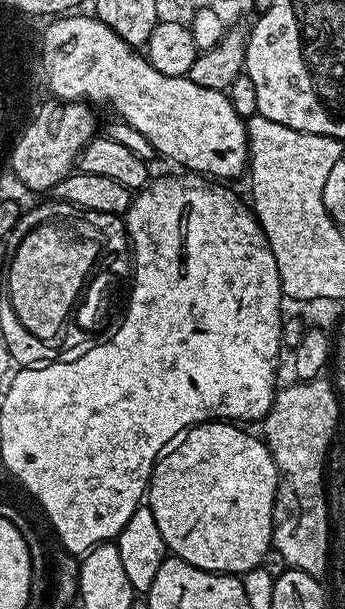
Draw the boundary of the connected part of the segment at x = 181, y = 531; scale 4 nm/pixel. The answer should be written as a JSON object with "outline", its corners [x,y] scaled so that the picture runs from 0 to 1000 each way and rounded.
{"outline":[[[655,691],[557,698],[528,713],[516,729],[487,736],[452,757],[420,811],[420,828],[443,839],[443,852],[455,852],[467,885],[487,903],[536,924],[609,941],[719,941],[728,934],[754,933],[765,926],[762,913],[791,901],[786,860],[809,775],[771,722],[739,719],[704,704],[713,703]]]}

